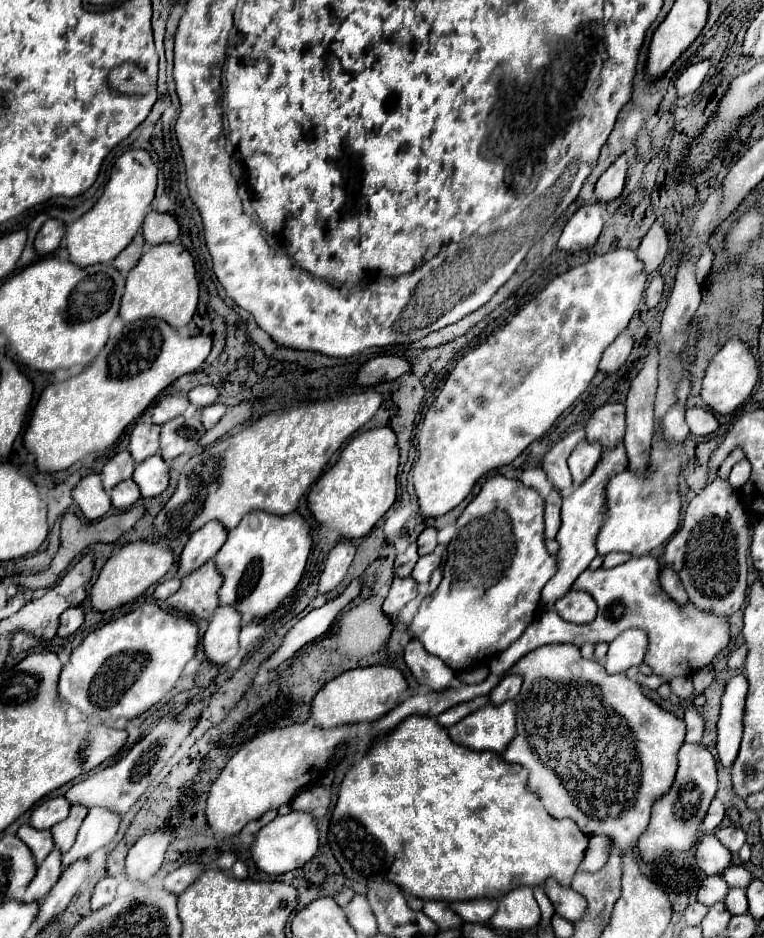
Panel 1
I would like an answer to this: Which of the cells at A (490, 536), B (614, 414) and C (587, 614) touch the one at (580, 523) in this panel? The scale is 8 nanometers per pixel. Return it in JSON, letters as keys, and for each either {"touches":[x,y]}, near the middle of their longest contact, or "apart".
{"A":{"touches":[545,583]},"B":{"touches":[614,448]},"C":{"touches":[561,597]}}

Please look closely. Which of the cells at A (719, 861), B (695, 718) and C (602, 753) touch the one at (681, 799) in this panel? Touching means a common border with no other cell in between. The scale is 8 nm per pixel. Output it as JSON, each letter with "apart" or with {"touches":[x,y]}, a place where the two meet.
{"A":{"touches":[696,840]},"B":{"touches":[692,742]},"C":{"touches":[663,795]}}

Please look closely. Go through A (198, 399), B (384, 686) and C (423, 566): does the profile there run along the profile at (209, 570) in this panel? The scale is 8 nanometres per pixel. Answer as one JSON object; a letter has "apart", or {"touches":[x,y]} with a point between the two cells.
{"A":"apart","B":"apart","C":"apart"}

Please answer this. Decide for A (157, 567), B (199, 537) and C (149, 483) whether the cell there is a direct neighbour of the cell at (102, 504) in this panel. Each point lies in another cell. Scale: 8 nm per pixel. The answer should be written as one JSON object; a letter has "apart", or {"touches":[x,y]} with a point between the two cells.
{"A":"apart","B":"apart","C":"apart"}

